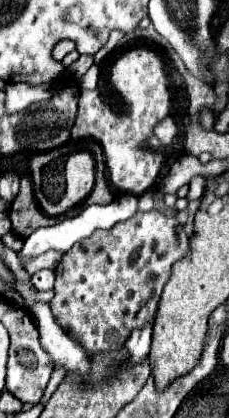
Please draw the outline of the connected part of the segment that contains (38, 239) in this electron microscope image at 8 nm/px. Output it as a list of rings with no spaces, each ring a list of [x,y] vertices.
[[[121,194],[119,198],[115,198],[111,204],[89,204],[79,216],[73,216],[73,218],[63,218],[61,222],[53,224],[53,226],[47,226],[47,228],[39,228],[35,230],[29,238],[25,238],[23,242],[23,248],[17,252],[19,256],[19,262],[25,264],[33,258],[37,258],[39,254],[47,252],[47,250],[61,250],[61,252],[67,252],[73,244],[81,242],[83,238],[91,236],[97,228],[111,228],[119,222],[125,222],[127,218],[131,218],[133,214],[137,212],[137,196],[135,194]]]

